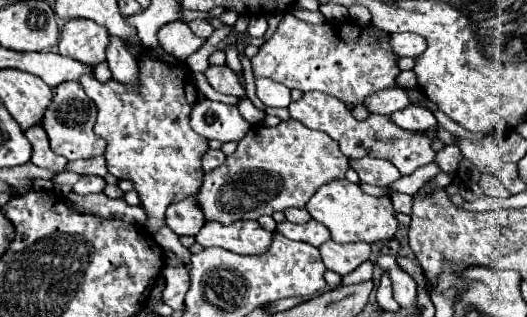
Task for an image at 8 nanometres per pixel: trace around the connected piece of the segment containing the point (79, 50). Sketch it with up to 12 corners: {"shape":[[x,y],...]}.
{"shape":[[91,19],[63,25],[59,53],[89,67],[105,61],[109,33]]}

